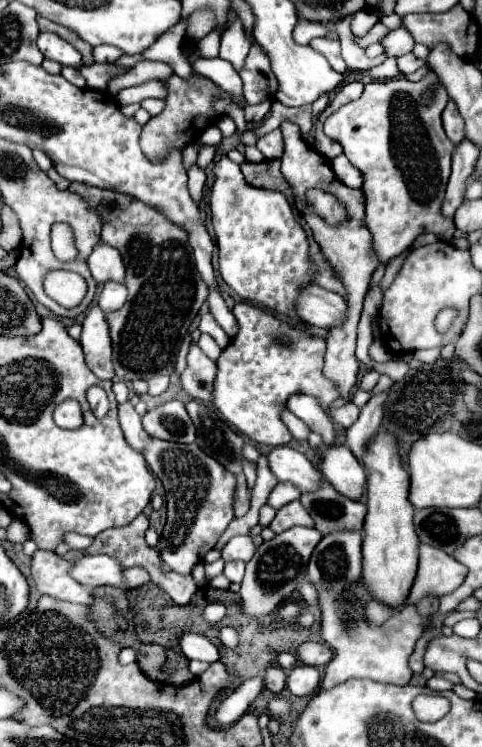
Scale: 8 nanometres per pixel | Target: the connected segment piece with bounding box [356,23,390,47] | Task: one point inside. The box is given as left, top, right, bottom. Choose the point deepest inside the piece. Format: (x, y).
(379, 31)

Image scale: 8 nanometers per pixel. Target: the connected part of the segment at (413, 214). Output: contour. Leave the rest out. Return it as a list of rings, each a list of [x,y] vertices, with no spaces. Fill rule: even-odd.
[[[430,71],[418,83],[404,77],[386,83],[372,81],[360,99],[344,105],[324,123],[324,133],[344,147],[348,161],[364,175],[364,223],[372,233],[380,263],[402,253],[420,233],[434,233],[450,241],[456,231],[450,217],[442,213],[454,149],[446,141],[440,121],[446,103],[448,93]]]

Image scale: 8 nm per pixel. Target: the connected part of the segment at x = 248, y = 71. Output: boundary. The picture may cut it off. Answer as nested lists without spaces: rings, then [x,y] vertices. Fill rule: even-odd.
[[[258,43],[252,45],[240,77],[244,81],[244,97],[250,105],[272,99],[278,89],[278,81],[270,69],[270,59]]]

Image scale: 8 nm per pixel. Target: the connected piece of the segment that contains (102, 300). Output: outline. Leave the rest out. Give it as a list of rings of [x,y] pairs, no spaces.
[[[106,283],[98,297],[98,305],[104,309],[104,313],[118,311],[124,305],[124,301],[126,301],[126,287],[118,283]]]

